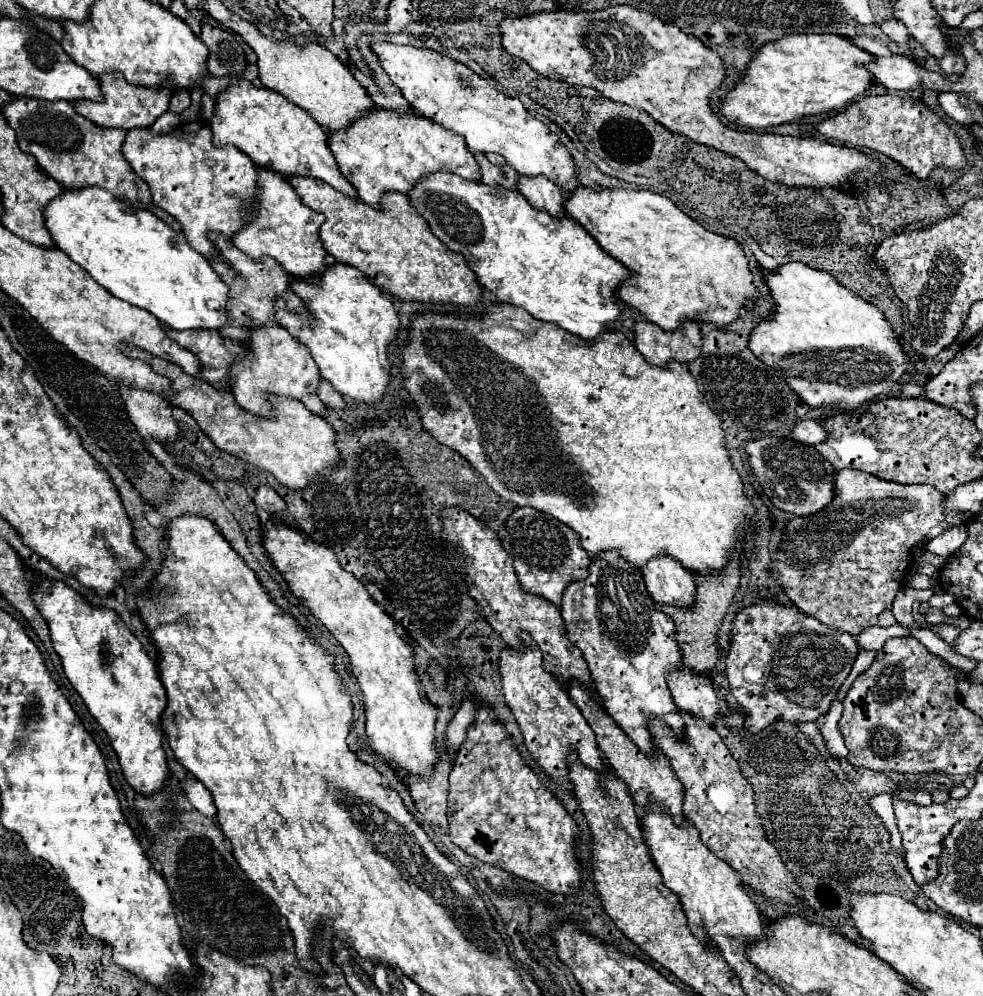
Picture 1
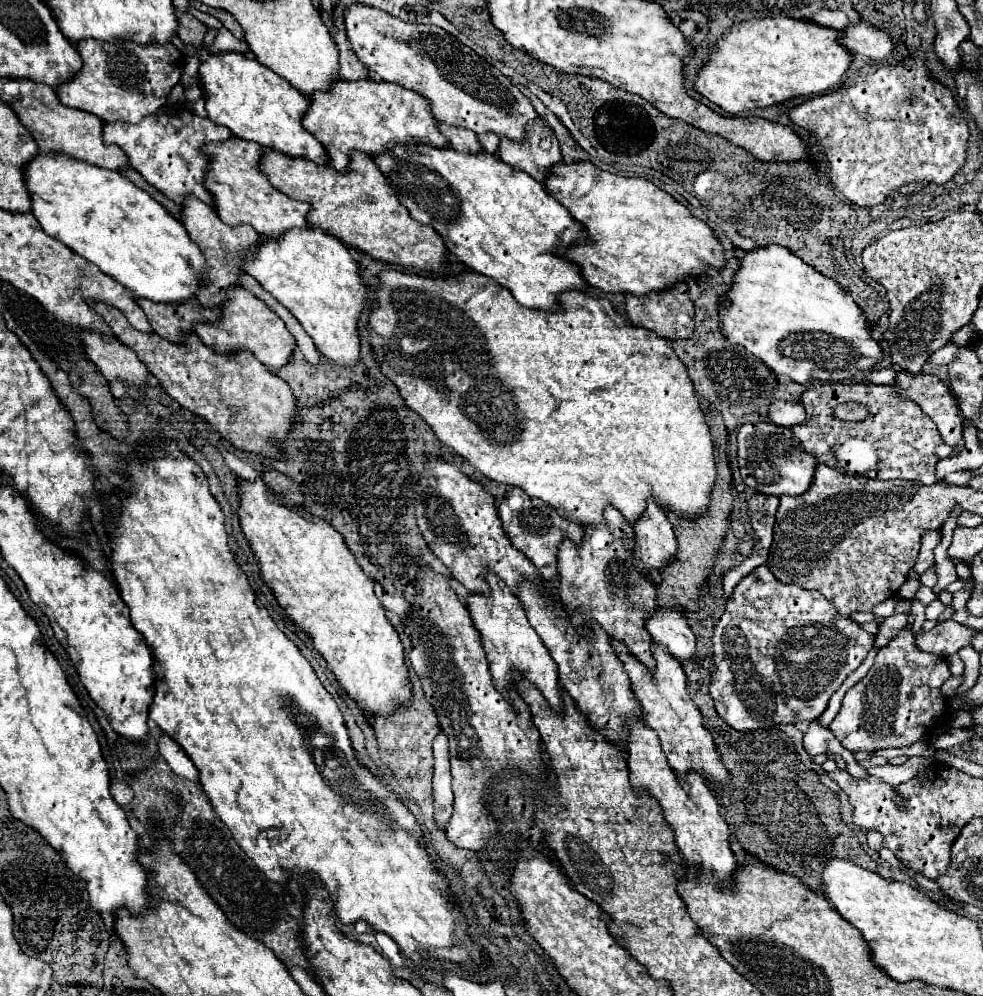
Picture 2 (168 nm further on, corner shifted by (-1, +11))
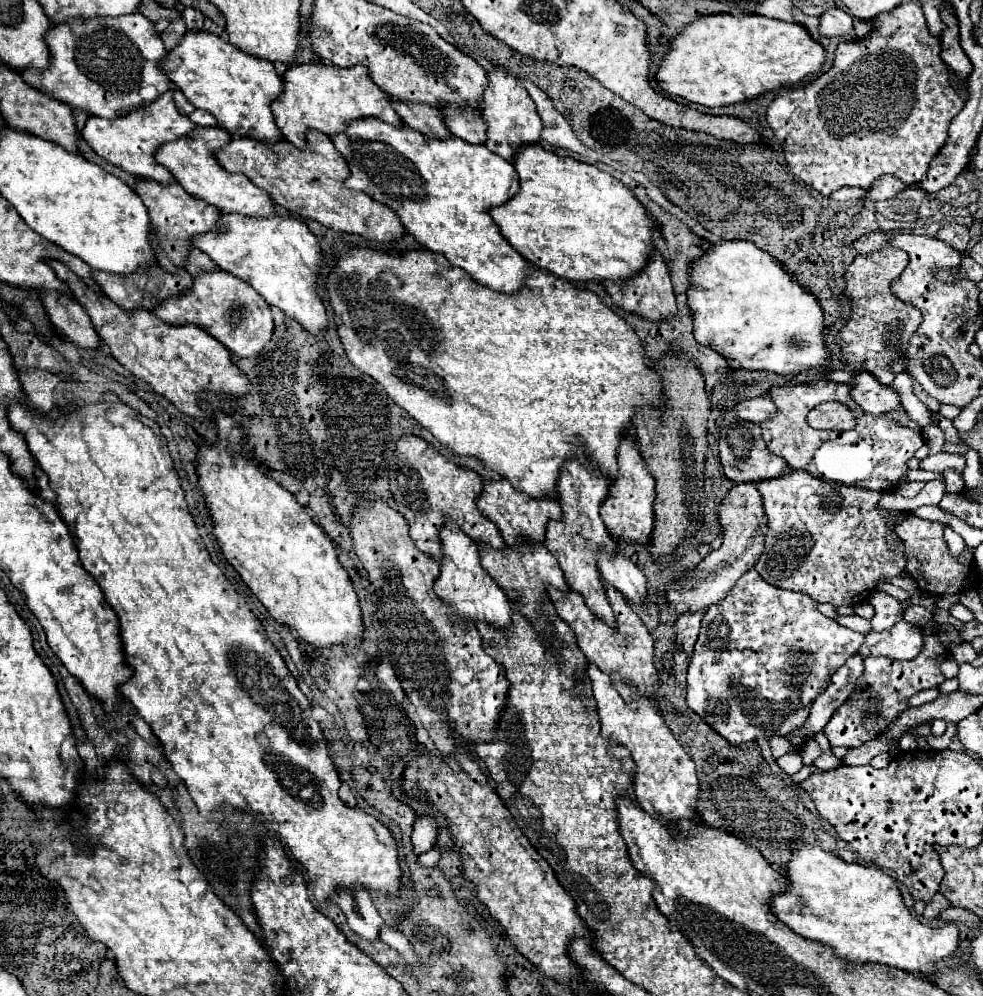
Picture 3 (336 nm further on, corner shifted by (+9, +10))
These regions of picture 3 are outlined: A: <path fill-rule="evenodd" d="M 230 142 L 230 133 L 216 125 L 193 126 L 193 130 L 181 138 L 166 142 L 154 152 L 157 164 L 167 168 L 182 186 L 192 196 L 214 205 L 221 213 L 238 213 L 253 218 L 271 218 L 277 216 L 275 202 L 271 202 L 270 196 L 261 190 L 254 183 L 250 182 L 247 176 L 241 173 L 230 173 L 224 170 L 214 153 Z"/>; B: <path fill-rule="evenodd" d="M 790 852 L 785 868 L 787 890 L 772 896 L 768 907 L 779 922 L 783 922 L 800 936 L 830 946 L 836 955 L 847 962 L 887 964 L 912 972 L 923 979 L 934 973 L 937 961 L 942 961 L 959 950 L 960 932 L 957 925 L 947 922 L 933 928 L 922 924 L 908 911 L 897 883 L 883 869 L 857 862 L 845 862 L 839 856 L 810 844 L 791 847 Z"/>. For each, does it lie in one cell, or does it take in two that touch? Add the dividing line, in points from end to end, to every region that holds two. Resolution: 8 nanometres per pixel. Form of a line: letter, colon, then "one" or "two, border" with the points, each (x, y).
A: one
B: one

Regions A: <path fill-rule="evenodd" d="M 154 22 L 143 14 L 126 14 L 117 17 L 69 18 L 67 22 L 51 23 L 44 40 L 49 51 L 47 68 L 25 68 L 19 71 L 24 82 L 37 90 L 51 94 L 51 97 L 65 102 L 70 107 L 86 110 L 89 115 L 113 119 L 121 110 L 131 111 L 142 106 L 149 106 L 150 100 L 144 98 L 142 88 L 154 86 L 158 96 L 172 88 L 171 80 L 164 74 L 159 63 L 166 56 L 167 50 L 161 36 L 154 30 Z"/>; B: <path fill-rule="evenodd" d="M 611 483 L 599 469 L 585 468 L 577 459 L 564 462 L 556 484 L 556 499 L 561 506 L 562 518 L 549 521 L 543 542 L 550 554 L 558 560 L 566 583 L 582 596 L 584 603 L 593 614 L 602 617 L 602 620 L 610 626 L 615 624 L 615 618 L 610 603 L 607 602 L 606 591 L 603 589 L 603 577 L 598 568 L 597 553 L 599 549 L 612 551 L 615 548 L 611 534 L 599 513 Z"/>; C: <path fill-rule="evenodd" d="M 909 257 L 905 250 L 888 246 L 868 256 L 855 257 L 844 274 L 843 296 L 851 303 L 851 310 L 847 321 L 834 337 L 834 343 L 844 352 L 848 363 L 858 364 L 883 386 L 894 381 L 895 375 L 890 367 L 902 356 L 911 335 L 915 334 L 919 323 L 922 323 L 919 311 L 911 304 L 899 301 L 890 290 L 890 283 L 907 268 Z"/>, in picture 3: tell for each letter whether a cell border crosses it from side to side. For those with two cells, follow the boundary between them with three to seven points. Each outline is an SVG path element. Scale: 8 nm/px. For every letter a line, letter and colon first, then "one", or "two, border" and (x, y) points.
A: one
B: one
C: one

